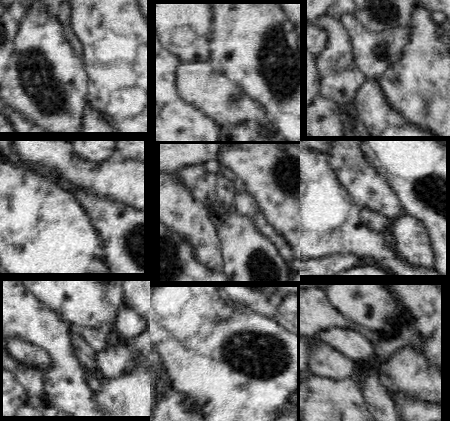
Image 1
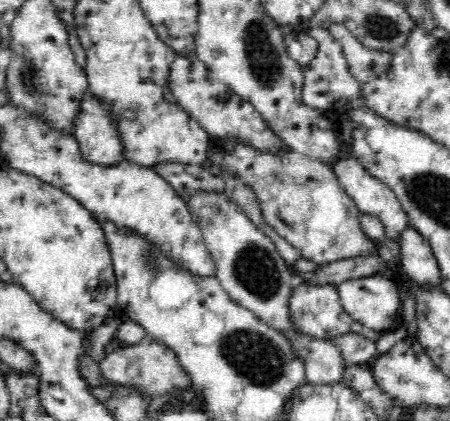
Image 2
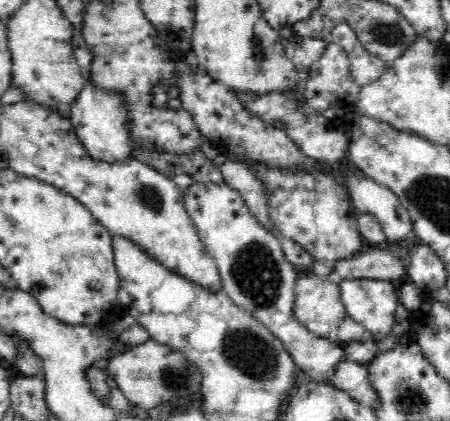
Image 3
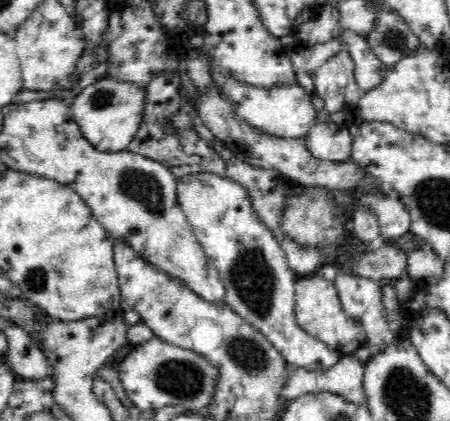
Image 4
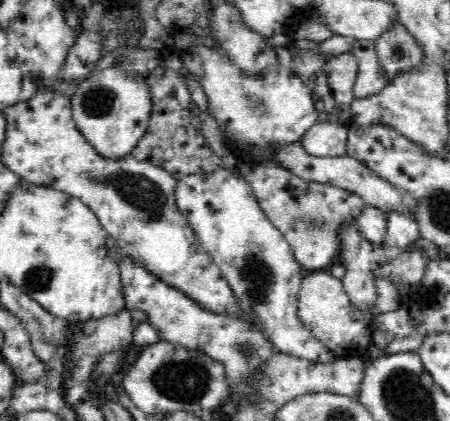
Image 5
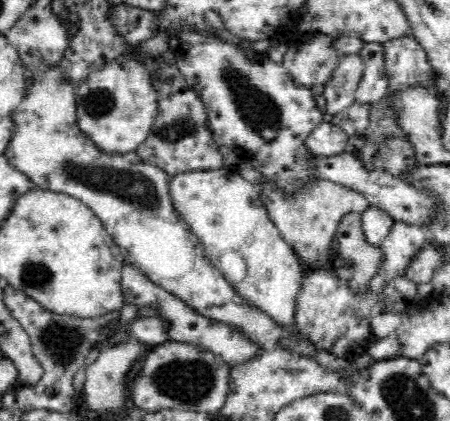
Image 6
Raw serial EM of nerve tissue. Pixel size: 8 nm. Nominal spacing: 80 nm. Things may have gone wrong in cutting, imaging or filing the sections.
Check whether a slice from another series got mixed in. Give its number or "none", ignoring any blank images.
none

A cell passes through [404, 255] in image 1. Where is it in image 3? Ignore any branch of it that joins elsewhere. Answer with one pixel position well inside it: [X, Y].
[426, 269]

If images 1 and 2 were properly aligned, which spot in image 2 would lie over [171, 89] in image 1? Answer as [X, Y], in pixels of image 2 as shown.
[162, 85]

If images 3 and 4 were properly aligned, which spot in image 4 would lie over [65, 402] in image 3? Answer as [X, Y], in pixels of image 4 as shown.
[67, 401]

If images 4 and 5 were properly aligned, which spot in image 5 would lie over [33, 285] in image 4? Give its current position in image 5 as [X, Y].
[36, 287]

